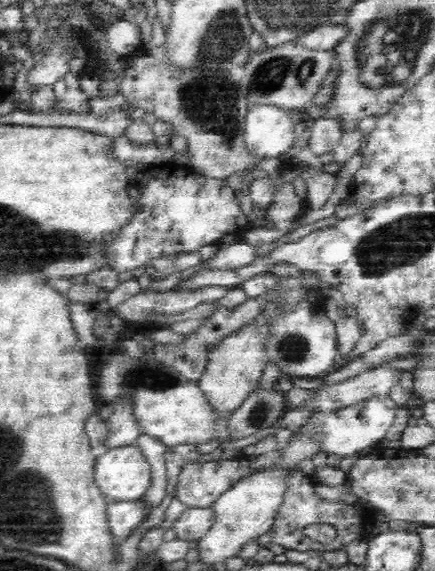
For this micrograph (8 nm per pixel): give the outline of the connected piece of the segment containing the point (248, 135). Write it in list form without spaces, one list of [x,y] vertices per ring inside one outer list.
[[[267,101],[247,102],[242,134],[249,153],[275,157],[295,141],[294,123],[288,110]]]

